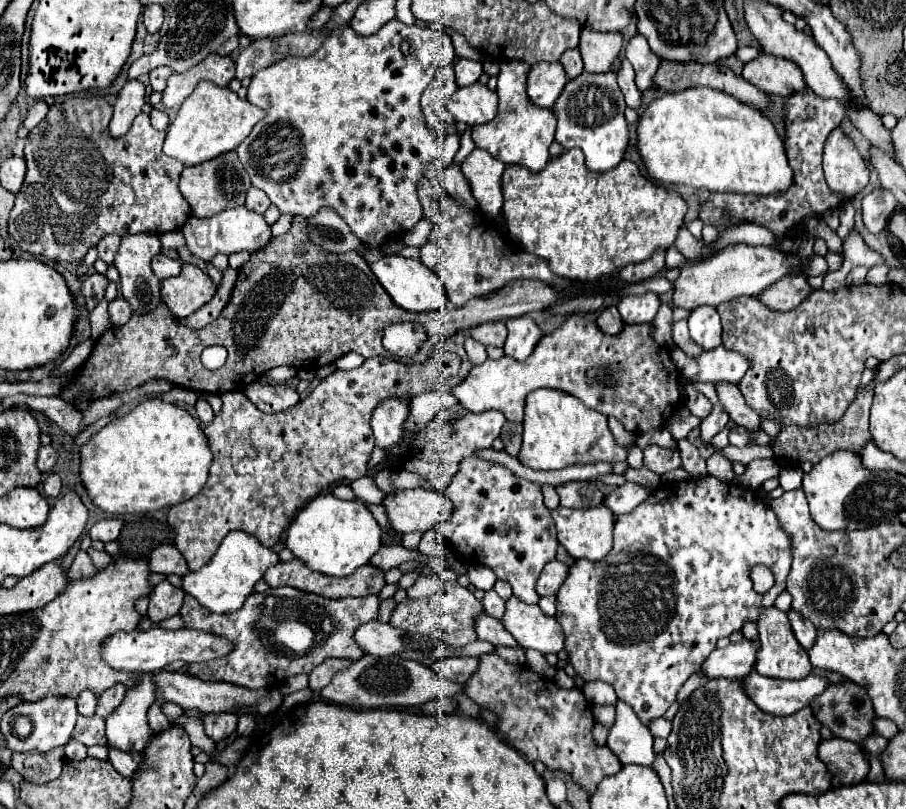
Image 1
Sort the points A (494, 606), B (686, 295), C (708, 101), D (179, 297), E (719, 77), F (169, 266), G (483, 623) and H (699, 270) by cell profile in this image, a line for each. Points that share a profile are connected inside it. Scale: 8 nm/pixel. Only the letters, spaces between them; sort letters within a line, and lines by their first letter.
A
B H
C
D
E
F
G

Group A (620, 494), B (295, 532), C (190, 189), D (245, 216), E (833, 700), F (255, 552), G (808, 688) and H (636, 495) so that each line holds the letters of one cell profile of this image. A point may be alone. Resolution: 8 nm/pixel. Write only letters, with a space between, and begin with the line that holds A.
A H
B
C
D
E
F
G

